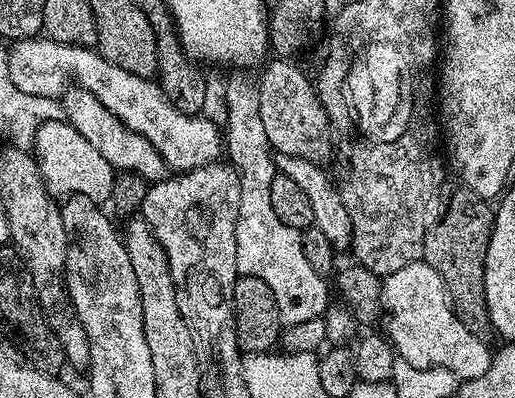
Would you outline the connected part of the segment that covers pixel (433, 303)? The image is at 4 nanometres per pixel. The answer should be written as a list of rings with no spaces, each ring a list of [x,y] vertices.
[[[414,261],[413,263],[409,263],[409,267],[401,267],[401,271],[393,271],[393,275],[382,278],[382,288],[382,312],[385,314],[385,321],[387,319],[385,336],[395,349],[398,360],[413,363],[413,367],[421,367],[422,369],[428,369],[429,367],[445,367],[449,371],[453,371],[456,377],[459,378],[460,382],[468,381],[469,379],[477,379],[477,375],[485,375],[485,371],[489,371],[493,353],[489,348],[488,342],[482,341],[477,335],[473,335],[473,331],[469,331],[465,327],[465,323],[461,323],[461,319],[457,319],[455,309],[451,306],[451,296],[447,294],[447,288],[443,282],[443,277],[441,275],[437,275],[435,268],[428,265],[426,261]]]

